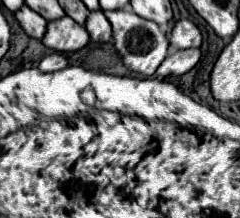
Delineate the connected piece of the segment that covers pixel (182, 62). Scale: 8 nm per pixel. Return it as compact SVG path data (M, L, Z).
M186 48L186 50L178 50L170 56L164 58L164 62L158 66L156 74L158 78L166 78L166 76L182 76L188 70L192 70L200 60L200 50L198 48Z

